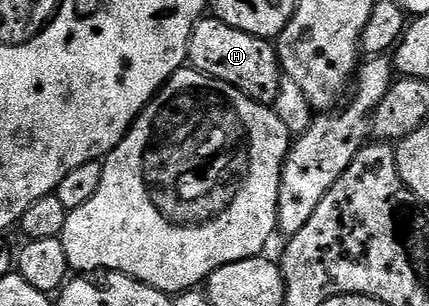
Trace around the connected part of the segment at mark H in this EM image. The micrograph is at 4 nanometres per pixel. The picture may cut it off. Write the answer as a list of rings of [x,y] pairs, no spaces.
[[[202,18],[190,34],[187,63],[202,74],[226,82],[259,104],[275,105],[282,79],[280,55],[272,40],[263,40],[254,34],[234,30],[218,18]]]

